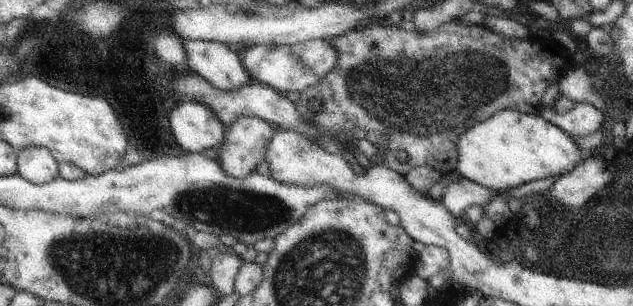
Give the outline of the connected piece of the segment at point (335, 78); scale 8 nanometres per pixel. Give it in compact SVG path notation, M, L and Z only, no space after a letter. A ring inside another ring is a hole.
M389 24L386 27L382 26L372 26L366 27L366 29L356 30L350 29L348 33L344 35L338 35L337 37L332 37L329 39L330 43L334 45L334 49L339 52L338 61L336 65L329 70L328 75L319 81L316 85L305 89L301 92L300 98L296 103L298 111L305 113L306 115L310 114L308 109L308 103L312 99L318 99L322 103L322 109L318 109L316 113L311 114L309 119L310 125L317 127L324 127L324 131L332 131L340 133L340 131L354 131L354 129L360 129L362 131L378 131L385 135L387 140L387 149L386 151L394 151L394 171L397 171L399 174L405 176L412 169L422 166L430 166L440 171L440 173L447 174L450 173L456 167L456 143L458 139L464 135L469 129L472 129L474 125L478 122L484 121L489 117L492 117L493 114L498 113L504 109L516 109L516 111L521 111L525 114L536 114L541 103L542 96L546 93L549 85L552 85L554 81L559 81L562 75L572 67L569 64L569 59L572 55L568 55L567 52L561 48L552 36L545 37L544 39L532 38L532 39L504 39L502 35L496 35L494 31L486 29L483 24L476 25L472 24L471 26L465 26L464 24L445 24L442 27L438 27L436 31L432 33L425 33L424 35L414 32L406 32L400 30L399 27L390 26ZM403 151L407 155L407 159L400 161L397 158L398 152Z

